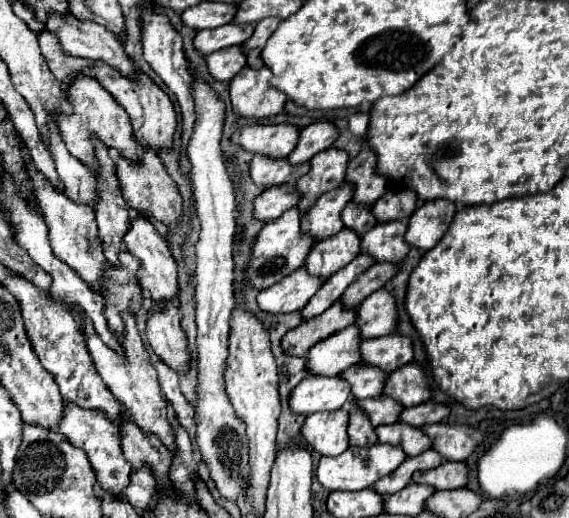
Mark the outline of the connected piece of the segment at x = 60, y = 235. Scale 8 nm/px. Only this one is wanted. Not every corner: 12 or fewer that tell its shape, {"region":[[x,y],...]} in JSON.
{"region":[[20,140],[34,202],[60,260],[98,292],[94,210],[50,186]]}

